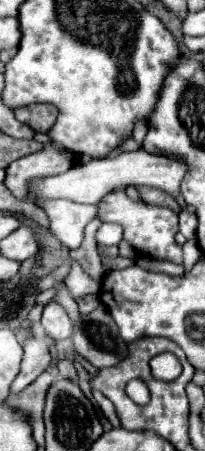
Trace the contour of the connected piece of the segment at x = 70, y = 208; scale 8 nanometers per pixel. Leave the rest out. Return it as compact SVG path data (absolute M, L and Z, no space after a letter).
M50 200L42 208L48 214L52 234L68 248L82 244L84 228L96 216L96 206L82 206L70 200Z

